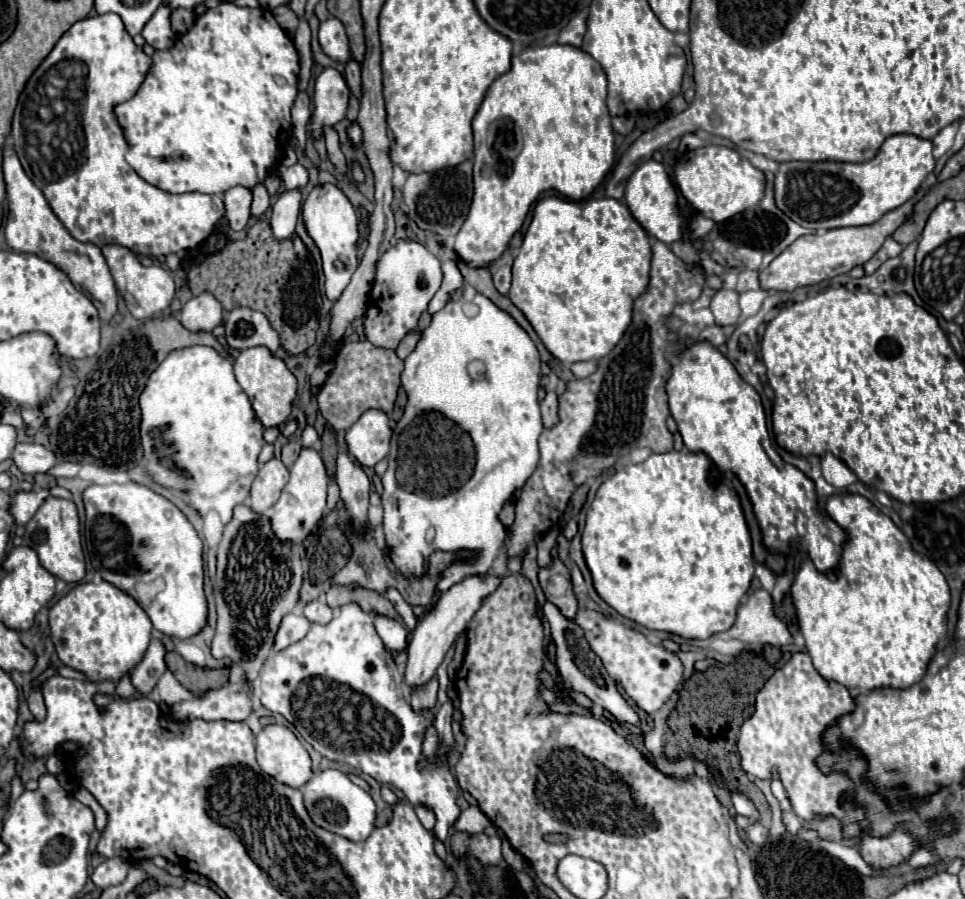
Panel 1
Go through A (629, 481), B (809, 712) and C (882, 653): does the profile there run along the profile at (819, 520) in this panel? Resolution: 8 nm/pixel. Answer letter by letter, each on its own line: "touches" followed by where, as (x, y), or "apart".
A: touches (701, 452)
B: apart
C: touches (841, 530)

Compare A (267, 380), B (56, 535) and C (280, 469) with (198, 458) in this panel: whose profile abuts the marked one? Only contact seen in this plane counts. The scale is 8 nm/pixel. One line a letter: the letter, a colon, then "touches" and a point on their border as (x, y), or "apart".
A: touches (246, 394)
B: apart
C: touches (253, 481)

